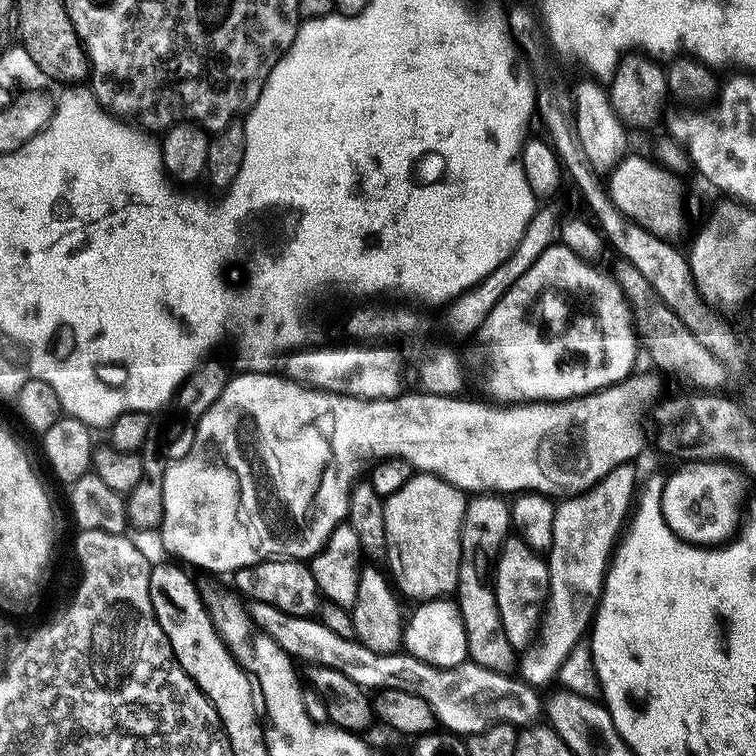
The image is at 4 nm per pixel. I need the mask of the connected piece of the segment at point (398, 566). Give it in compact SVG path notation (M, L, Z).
M416 472L402 490L394 490L394 494L387 496L384 502L387 571L401 597L409 596L412 602L423 602L448 598L455 593L460 535L467 505L465 493L429 472Z

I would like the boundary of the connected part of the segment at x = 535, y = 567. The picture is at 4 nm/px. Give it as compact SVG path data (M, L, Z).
M519 538L505 540L494 561L494 587L502 630L506 630L506 638L510 638L512 648L523 650L537 635L548 598L548 565L545 557Z

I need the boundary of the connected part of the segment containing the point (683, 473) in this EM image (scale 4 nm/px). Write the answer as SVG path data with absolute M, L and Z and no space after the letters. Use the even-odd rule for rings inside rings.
M723 459L694 460L681 463L679 467L681 468L669 480L663 481L664 489L660 495L660 509L672 533L679 540L697 546L720 546L731 541L742 524L740 511L744 508L745 473L735 464Z

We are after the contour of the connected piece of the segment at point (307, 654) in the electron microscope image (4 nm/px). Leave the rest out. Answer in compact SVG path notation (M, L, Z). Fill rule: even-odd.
M257 600L251 601L247 605L247 609L248 613L252 615L252 621L256 627L260 631L270 634L270 638L274 638L274 642L278 642L278 646L282 646L282 650L286 650L286 654L291 656L293 661L305 660L305 665L308 666L338 670L342 674L346 674L346 678L350 678L350 682L354 682L359 688L365 690L397 688L398 690L406 690L410 694L418 694L418 698L425 700L434 710L437 721L447 731L459 734L461 737L466 738L478 730L486 730L486 726L494 726L495 724L531 726L541 719L542 696L536 693L539 691L533 685L526 684L523 680L507 672L486 670L471 662L465 662L453 668L435 668L418 658L405 654L403 651L375 652L362 646L357 639L342 638L339 634L334 634L334 630L329 630L319 618L286 614L282 610L278 610L278 606L270 606L266 602L258 602Z

